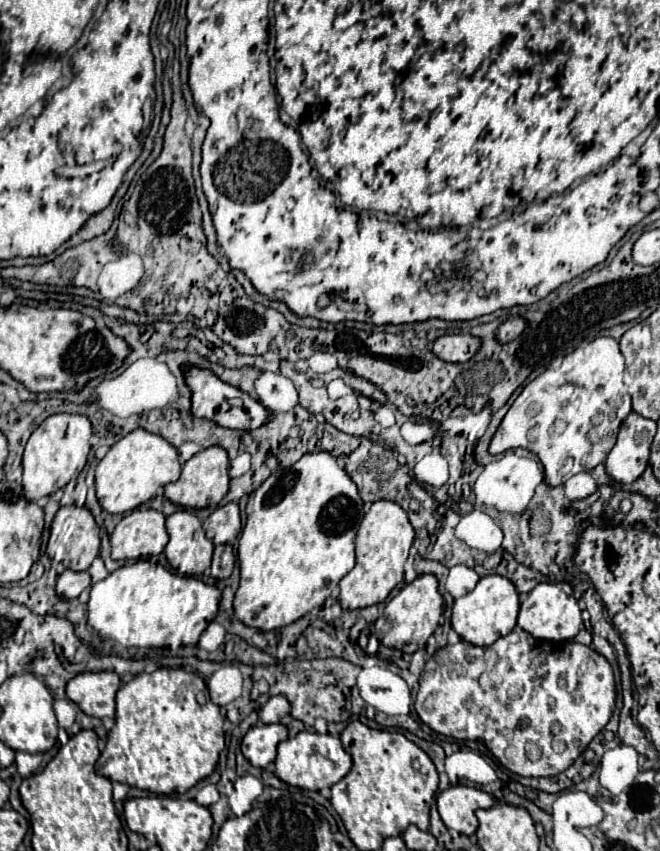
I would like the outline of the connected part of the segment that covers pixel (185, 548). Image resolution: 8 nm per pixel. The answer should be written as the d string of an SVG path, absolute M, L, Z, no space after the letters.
M181 509L167 516L167 532L169 532L169 544L165 546L165 556L181 576L199 576L203 574L203 570L211 566L213 542L205 536L201 522L192 510Z

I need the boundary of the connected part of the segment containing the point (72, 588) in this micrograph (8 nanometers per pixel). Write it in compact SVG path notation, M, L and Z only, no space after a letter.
M65 570L57 580L57 594L71 600L71 598L77 598L87 586L91 586L89 572Z

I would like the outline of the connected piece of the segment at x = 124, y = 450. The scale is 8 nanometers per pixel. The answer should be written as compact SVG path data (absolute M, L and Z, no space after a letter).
M137 428L111 446L107 456L99 462L95 472L97 498L103 510L111 514L125 514L155 496L159 486L175 482L181 474L179 454L173 444L157 434Z

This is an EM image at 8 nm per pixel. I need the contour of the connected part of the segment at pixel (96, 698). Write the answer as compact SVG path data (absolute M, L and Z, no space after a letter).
M81 672L67 682L67 698L73 700L85 714L103 718L115 716L115 692L121 680L115 672Z

